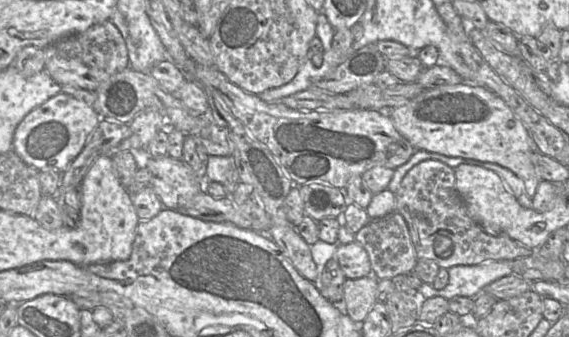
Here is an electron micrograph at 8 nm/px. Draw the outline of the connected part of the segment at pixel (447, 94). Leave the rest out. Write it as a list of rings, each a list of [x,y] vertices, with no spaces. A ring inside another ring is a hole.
[[[461,83],[454,86],[441,86],[424,90],[407,104],[387,112],[397,131],[416,150],[425,150],[449,157],[490,162],[505,167],[515,173],[525,184],[528,196],[532,199],[541,182],[531,162],[531,154],[537,151],[527,129],[514,115],[506,103],[484,86]]]

